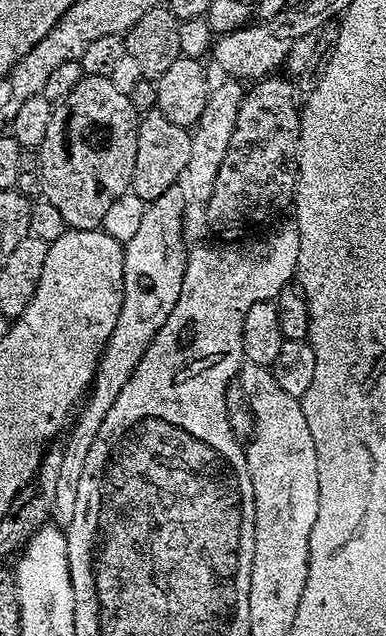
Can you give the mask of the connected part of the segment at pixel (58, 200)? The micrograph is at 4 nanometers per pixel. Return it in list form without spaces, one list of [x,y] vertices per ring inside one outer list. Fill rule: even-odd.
[[[83,75],[82,79],[75,88],[67,95],[60,107],[60,117],[55,117],[52,125],[48,129],[48,137],[43,141],[40,154],[42,156],[42,172],[44,173],[44,185],[42,186],[42,195],[45,202],[56,205],[56,209],[60,209],[60,217],[64,217],[67,228],[76,231],[92,231],[103,226],[105,214],[112,203],[120,196],[131,190],[134,181],[134,170],[136,169],[136,141],[138,140],[138,120],[140,112],[131,101],[129,94],[125,90],[114,84],[115,80],[111,77],[96,77],[95,75]]]

